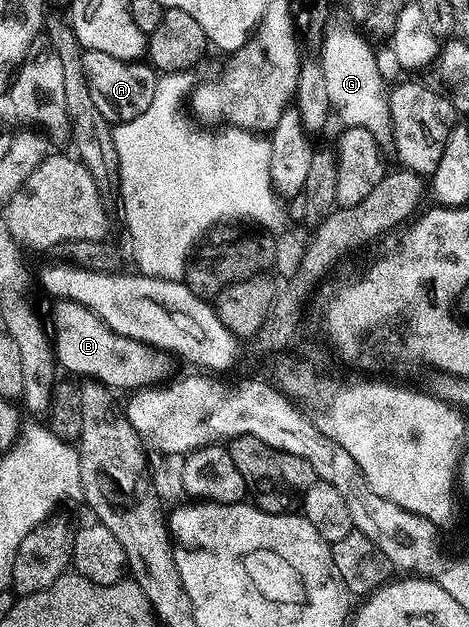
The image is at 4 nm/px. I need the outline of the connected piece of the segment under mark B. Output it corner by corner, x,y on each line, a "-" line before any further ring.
58,300
54,305
51,340
57,364
64,372
66,369
69,373
79,373
85,377
83,379
92,379
113,391
136,391
170,380
171,374
165,370
165,364
171,357
165,350
154,349
111,331
111,327
104,325
90,309
78,302

